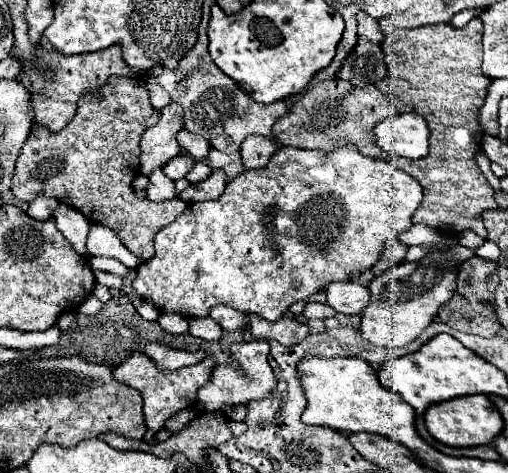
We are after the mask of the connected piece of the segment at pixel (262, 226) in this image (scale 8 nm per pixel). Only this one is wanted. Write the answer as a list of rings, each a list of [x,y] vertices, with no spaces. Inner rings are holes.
[[[348,144],[344,148],[338,148],[334,152],[316,152],[316,150],[298,150],[298,148],[280,146],[276,150],[276,154],[272,154],[268,166],[264,166],[260,170],[244,170],[242,174],[238,174],[226,186],[220,200],[188,204],[186,210],[172,224],[164,226],[154,236],[156,256],[150,262],[144,262],[136,268],[136,278],[132,282],[132,288],[138,296],[142,296],[146,300],[152,300],[156,310],[162,312],[162,314],[180,314],[184,318],[206,318],[208,312],[214,306],[228,304],[228,306],[232,306],[232,308],[236,308],[238,312],[244,312],[244,314],[254,312],[254,314],[260,314],[262,318],[278,320],[288,312],[288,308],[294,302],[306,300],[308,296],[324,290],[332,282],[350,280],[350,278],[360,276],[362,272],[370,270],[378,262],[384,242],[390,242],[390,240],[398,238],[398,234],[412,228],[412,214],[416,212],[416,208],[420,204],[422,204],[422,186],[412,176],[404,174],[400,168],[392,166],[386,160],[372,160],[368,156],[362,156],[358,152],[358,148],[352,146],[352,144]]]

